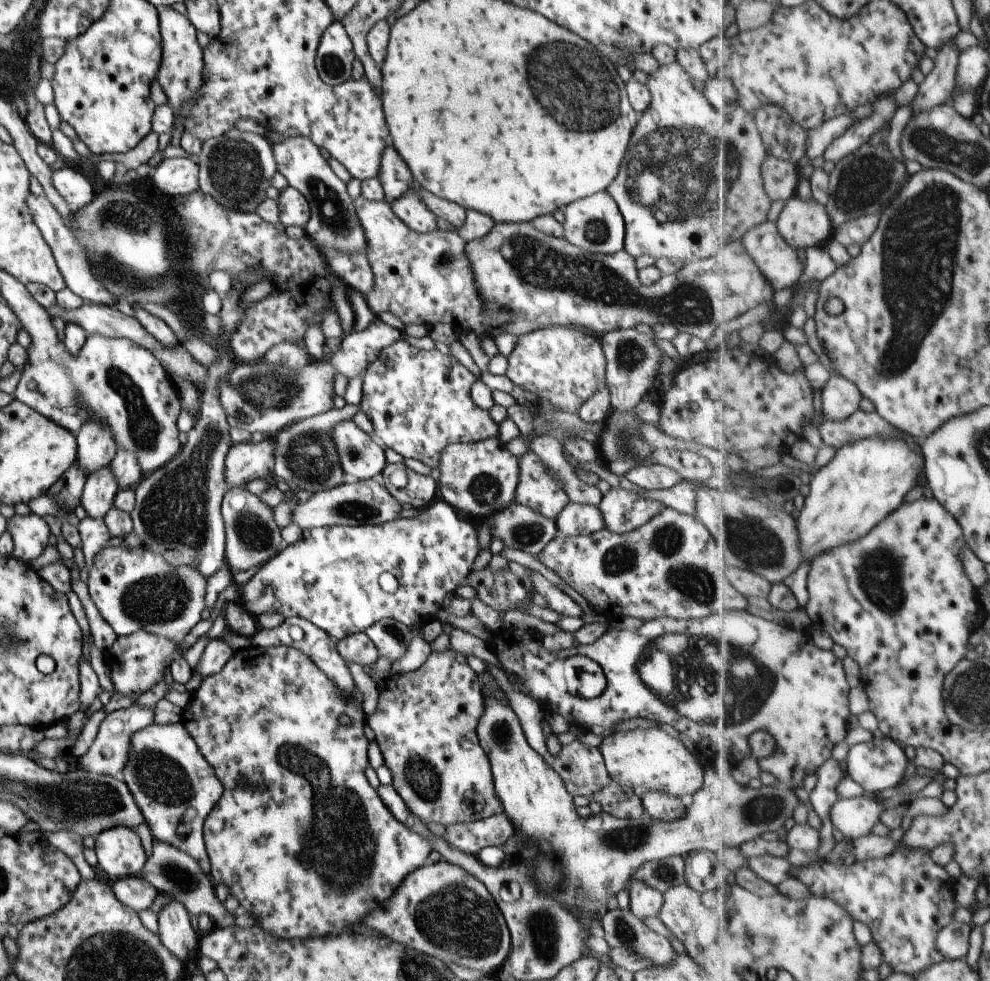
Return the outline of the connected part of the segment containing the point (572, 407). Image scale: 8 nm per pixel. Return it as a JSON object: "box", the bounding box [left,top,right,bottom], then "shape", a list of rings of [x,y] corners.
{"box":[505,325,606,412],"shape":[[[555,325],[519,336],[518,344],[507,357],[505,375],[515,385],[546,399],[560,411],[577,412],[586,400],[605,388],[606,362],[599,336]]]}

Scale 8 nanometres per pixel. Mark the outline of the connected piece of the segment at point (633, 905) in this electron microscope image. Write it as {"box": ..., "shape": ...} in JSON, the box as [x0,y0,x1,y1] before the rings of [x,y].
{"box":[629,881,663,918],"shape":[[[632,881],[629,888],[630,910],[636,918],[656,917],[663,904],[663,894],[651,888],[646,882]]]}

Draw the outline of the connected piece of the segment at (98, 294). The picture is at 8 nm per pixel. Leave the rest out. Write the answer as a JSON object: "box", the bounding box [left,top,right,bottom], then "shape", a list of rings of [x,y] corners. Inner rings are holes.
{"box":[27,192,116,305],"shape":[[[31,192],[27,197],[27,206],[32,216],[33,222],[40,230],[44,241],[49,245],[51,252],[62,278],[67,288],[82,298],[85,303],[91,303],[94,305],[116,305],[116,296],[110,294],[110,290],[104,288],[101,280],[96,280],[94,274],[92,274],[92,266],[88,262],[88,255],[85,252],[85,248],[81,243],[75,240],[72,232],[69,230],[63,217],[51,206],[46,196],[35,196]]]}

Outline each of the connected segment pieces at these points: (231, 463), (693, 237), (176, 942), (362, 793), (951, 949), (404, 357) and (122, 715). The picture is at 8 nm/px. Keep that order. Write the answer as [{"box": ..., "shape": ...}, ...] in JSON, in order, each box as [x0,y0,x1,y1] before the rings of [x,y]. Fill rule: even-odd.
[{"box":[225,438,276,488],"shape":[[[271,438],[258,443],[251,441],[231,446],[225,461],[229,488],[241,487],[256,479],[269,479],[275,466],[276,448]]]},{"box":[606,61,775,263],"shape":[[[677,61],[670,62],[670,64],[660,64],[656,74],[652,74],[652,76],[648,75],[650,79],[647,86],[651,92],[651,104],[648,110],[645,110],[638,116],[636,128],[634,128],[634,132],[630,136],[630,140],[642,140],[642,142],[636,142],[632,148],[626,150],[626,154],[624,154],[625,162],[622,162],[620,172],[616,175],[612,184],[606,188],[608,194],[612,196],[614,202],[618,205],[624,219],[626,229],[624,250],[634,258],[638,258],[642,254],[648,254],[648,256],[652,256],[655,259],[665,256],[666,258],[678,258],[686,263],[695,263],[699,260],[709,259],[720,252],[720,249],[725,249],[728,253],[731,244],[735,240],[744,239],[750,230],[754,230],[754,228],[769,220],[770,211],[775,203],[765,190],[765,176],[763,175],[762,166],[769,155],[762,141],[757,116],[754,113],[748,112],[739,100],[729,105],[717,106],[710,104],[709,100],[704,96],[701,87],[694,88],[692,78],[688,76],[688,72]]]},{"box":[157,899,201,960],"shape":[[[174,899],[157,916],[157,934],[162,944],[178,960],[188,960],[188,954],[198,948],[201,933],[192,927],[186,908]]]},{"box":[181,644,433,940],"shape":[[[251,644],[242,649],[235,648],[234,651],[233,658],[228,660],[220,673],[203,680],[181,713],[181,724],[224,787],[222,798],[203,822],[204,846],[210,859],[211,880],[215,886],[220,883],[227,886],[229,894],[240,904],[239,912],[254,916],[256,924],[266,932],[270,932],[274,938],[282,938],[282,940],[294,940],[294,938],[308,940],[316,936],[324,938],[326,934],[342,932],[346,924],[364,924],[362,922],[364,916],[368,916],[372,910],[382,906],[394,894],[394,890],[406,880],[406,876],[410,876],[414,870],[426,864],[426,858],[430,856],[433,848],[430,840],[414,834],[392,816],[378,791],[366,779],[365,770],[369,766],[369,741],[364,734],[364,726],[367,723],[362,708],[362,694],[357,691],[352,701],[342,697],[332,680],[299,649],[283,645],[255,647]],[[340,716],[348,716],[352,724],[350,726],[340,724]]]},{"box":[937,922,973,960],"shape":[[[953,922],[945,927],[938,936],[937,948],[946,959],[959,960],[970,952],[970,934],[973,928],[970,924]]]},{"box":[359,336,499,469],"shape":[[[402,336],[395,341],[392,345],[382,349],[376,356],[373,362],[368,364],[366,375],[362,376],[363,383],[363,396],[359,406],[361,410],[370,418],[373,423],[374,433],[378,436],[377,440],[386,448],[396,451],[400,456],[405,458],[413,458],[424,463],[431,469],[438,469],[439,457],[442,450],[453,443],[474,443],[480,440],[499,436],[499,424],[495,424],[490,414],[485,409],[479,408],[471,398],[471,387],[474,385],[476,378],[462,365],[456,358],[451,355],[441,354],[437,349],[432,351],[424,351],[413,348]]]},{"box":[80,703,155,777],"shape":[[[134,703],[129,708],[124,708],[107,716],[99,725],[99,730],[92,746],[86,755],[80,758],[84,770],[95,775],[111,775],[114,777],[126,767],[129,756],[131,735],[135,731],[147,728],[154,723],[155,706],[146,707]]]}]

